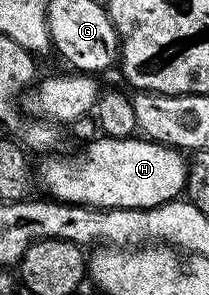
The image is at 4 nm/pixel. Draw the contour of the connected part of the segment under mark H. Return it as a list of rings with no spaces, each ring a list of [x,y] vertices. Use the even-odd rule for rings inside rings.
[[[103,135],[96,138],[95,141],[87,142],[83,146],[84,149],[77,157],[52,157],[56,155],[48,155],[43,158],[44,161],[40,166],[35,166],[34,173],[40,176],[40,185],[45,189],[47,196],[54,201],[65,201],[67,205],[90,205],[93,209],[153,209],[167,201],[175,201],[185,192],[187,183],[189,162],[186,160],[185,154],[179,149],[172,149],[169,145],[160,145],[156,141],[141,139],[139,136],[130,137],[105,137]]]

